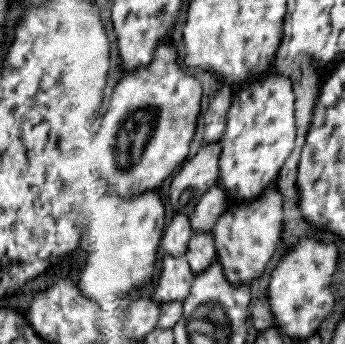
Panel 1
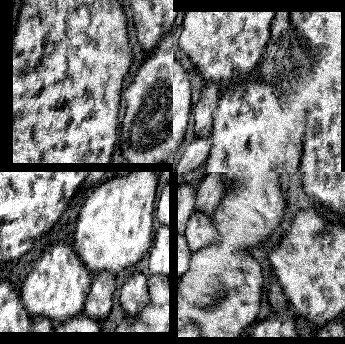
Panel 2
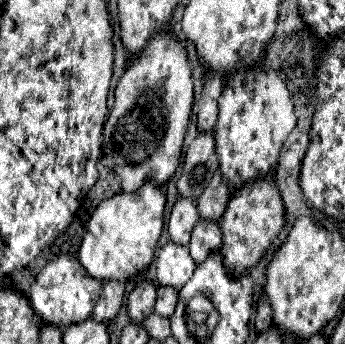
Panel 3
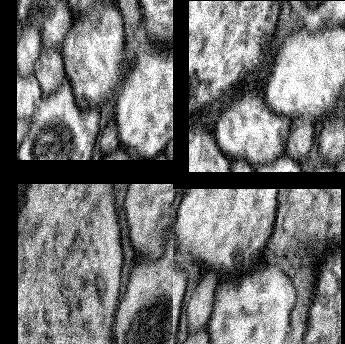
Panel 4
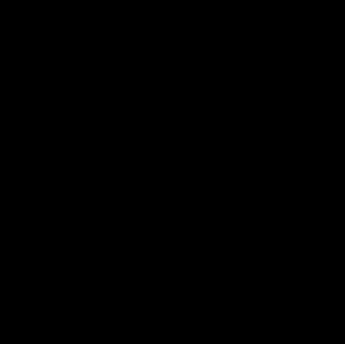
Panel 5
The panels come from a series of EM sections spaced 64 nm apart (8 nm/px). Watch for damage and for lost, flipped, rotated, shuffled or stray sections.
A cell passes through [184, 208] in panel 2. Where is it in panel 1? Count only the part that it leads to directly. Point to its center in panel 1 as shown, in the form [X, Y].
[175, 243]

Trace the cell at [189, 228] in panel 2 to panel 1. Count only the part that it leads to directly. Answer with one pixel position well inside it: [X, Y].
[201, 250]

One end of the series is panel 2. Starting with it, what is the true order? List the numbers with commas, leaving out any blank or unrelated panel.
2, 3, 4, 1

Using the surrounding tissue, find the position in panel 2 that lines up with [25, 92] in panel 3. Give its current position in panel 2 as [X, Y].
[38, 94]

